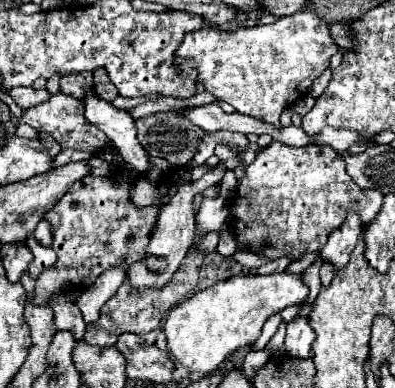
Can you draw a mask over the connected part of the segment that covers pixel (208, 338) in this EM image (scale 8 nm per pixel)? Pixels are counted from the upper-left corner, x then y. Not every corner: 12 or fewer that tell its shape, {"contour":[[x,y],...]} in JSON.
{"contour":[[237,274],[177,304],[175,364],[215,372],[307,300],[301,274]]}

